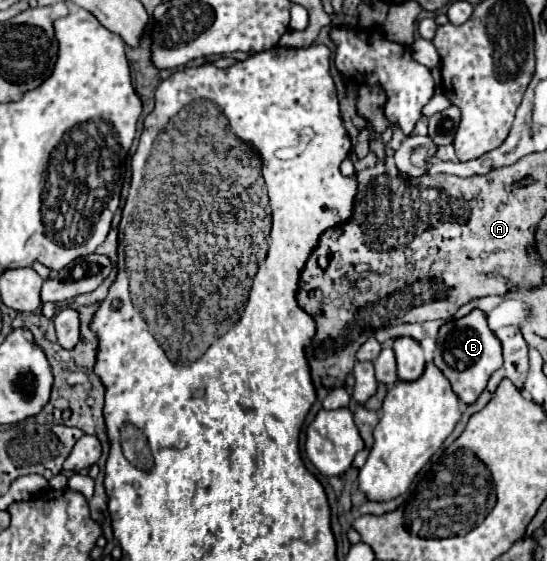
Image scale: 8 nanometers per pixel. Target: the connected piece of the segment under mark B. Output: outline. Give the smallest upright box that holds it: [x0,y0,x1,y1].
[433,310,503,404]

